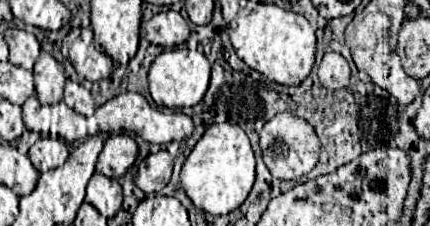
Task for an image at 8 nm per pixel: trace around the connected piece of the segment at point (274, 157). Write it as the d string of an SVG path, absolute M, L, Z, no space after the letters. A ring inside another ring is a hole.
M278 113L260 131L262 159L276 179L290 181L290 179L300 179L302 175L310 173L318 163L320 147L322 145L320 145L320 139L318 139L314 127L306 119L296 117L292 113Z

